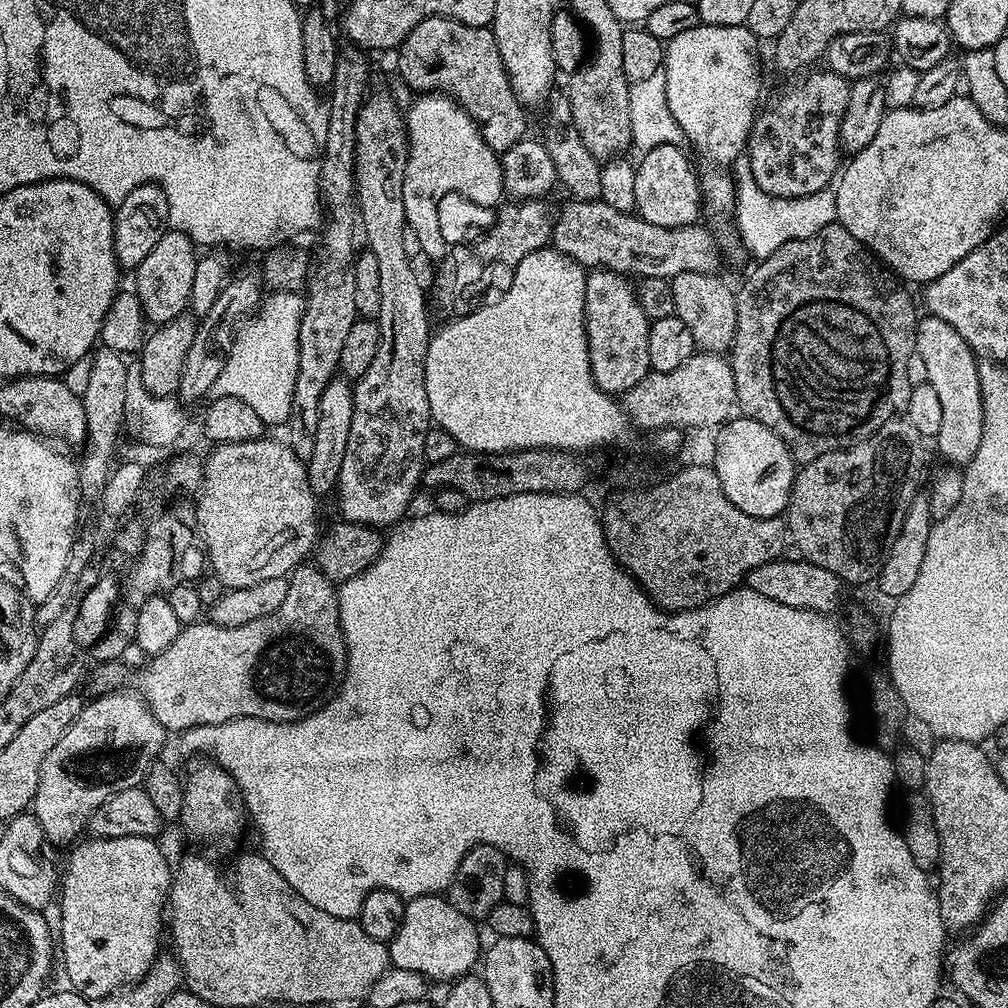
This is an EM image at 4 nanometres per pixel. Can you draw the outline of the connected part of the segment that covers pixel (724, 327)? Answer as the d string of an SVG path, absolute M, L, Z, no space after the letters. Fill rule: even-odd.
M683 272L672 277L671 282L675 315L682 318L682 322L686 322L686 327L690 329L690 334L694 334L697 349L724 354L731 349L736 329L736 294L718 277L711 272Z

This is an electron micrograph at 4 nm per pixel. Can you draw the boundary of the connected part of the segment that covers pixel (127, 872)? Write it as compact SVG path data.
M97 836L87 839L81 839L71 849L68 869L62 872L62 883L58 888L58 952L64 955L64 972L72 983L69 984L71 991L95 1002L138 983L158 959L161 951L160 919L166 916L174 872L170 864L168 868L163 850L151 836Z

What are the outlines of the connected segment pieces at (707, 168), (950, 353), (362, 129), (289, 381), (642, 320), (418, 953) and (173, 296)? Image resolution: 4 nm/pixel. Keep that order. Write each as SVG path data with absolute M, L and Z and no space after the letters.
M703 22L695 24L690 30L686 30L683 34L678 34L678 38L667 41L664 50L664 72L666 76L666 106L670 108L670 114L674 116L674 122L678 122L678 126L682 130L685 141L690 145L691 151L700 155L700 160L704 163L704 169L701 167L698 172L700 181L700 199L702 201L702 212L705 217L712 216L712 220L716 224L720 224L724 220L724 216L731 217L736 207L736 182L732 179L732 173L729 171L733 162L741 159L742 153L747 149L748 136L752 133L752 124L758 115L758 107L756 103L760 100L760 60L756 57L756 44L758 45L758 37L743 24L738 26L714 26L713 24L705 24Z
M924 314L916 322L915 352L922 354L928 375L927 384L938 394L938 403L942 405L942 426L934 438L934 444L940 451L941 461L952 466L964 466L974 458L978 442L982 442L984 411L982 410L982 390L980 389L980 364L977 353L942 318Z
M387 91L376 92L365 99L360 107L360 117L356 123L356 194L355 201L358 205L358 220L362 225L362 236L368 239L367 251L372 252L378 258L378 271L380 281L382 281L382 310L378 317L380 325L380 341L378 342L378 354L374 354L374 362L370 362L370 370L362 374L360 379L355 381L352 393L354 394L354 418L350 422L350 442L346 442L346 455L342 458L342 470L334 489L334 496L340 499L340 512L345 521L349 524L368 524L371 528L384 530L387 524L395 525L405 519L408 507L412 504L412 495L416 488L421 487L421 476L426 467L424 458L424 447L426 446L426 436L430 429L430 402L426 398L426 382L424 381L424 363L426 362L426 350L430 339L430 327L428 328L428 304L424 301L424 288L420 285L420 280L416 277L416 272L412 269L412 260L408 257L408 252L404 249L404 232L406 236L406 221L404 219L404 160L396 157L396 152L403 153L406 148L406 136L402 131L402 108Z
M276 299L280 300L269 304L267 301L237 331L218 385L219 395L237 396L268 426L283 425L290 414L294 378L298 374L298 330L302 311L301 305L292 301L295 299Z
M597 268L589 271L584 281L584 325L588 335L590 370L594 382L603 392L609 394L629 392L650 371L648 316L638 302L633 281L629 277L611 272L609 268Z
M440 894L431 896L418 896L414 900L407 901L404 905L404 917L402 926L398 934L388 944L388 954L391 963L402 970L414 970L422 974L425 980L435 982L435 980L448 980L455 982L462 976L469 975L472 968L477 967L482 956L482 944L480 948L480 932L476 929L477 921L461 911L456 910L450 900Z
M169 230L164 233L158 246L142 258L142 262L134 269L136 285L134 291L140 297L144 307L144 315L153 325L159 326L174 318L185 315L189 307L190 286L194 286L194 270L198 259L197 245L184 232Z

